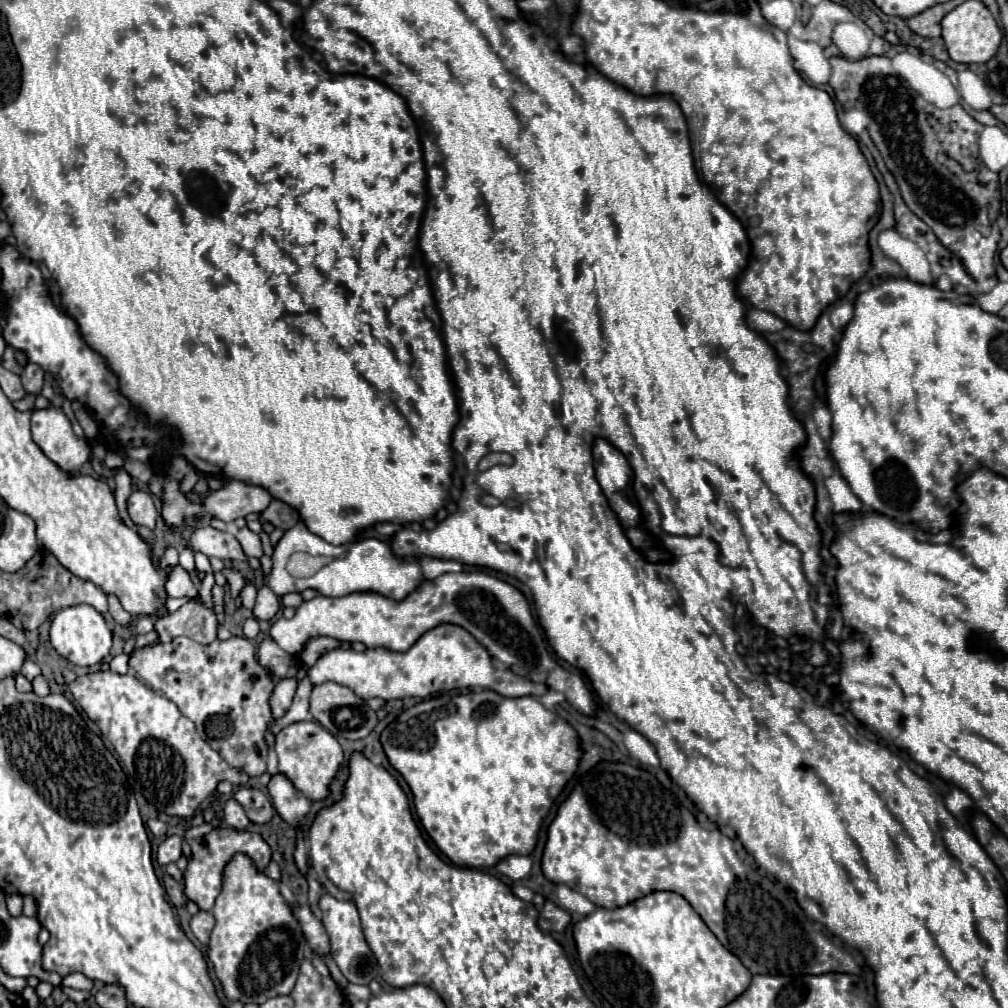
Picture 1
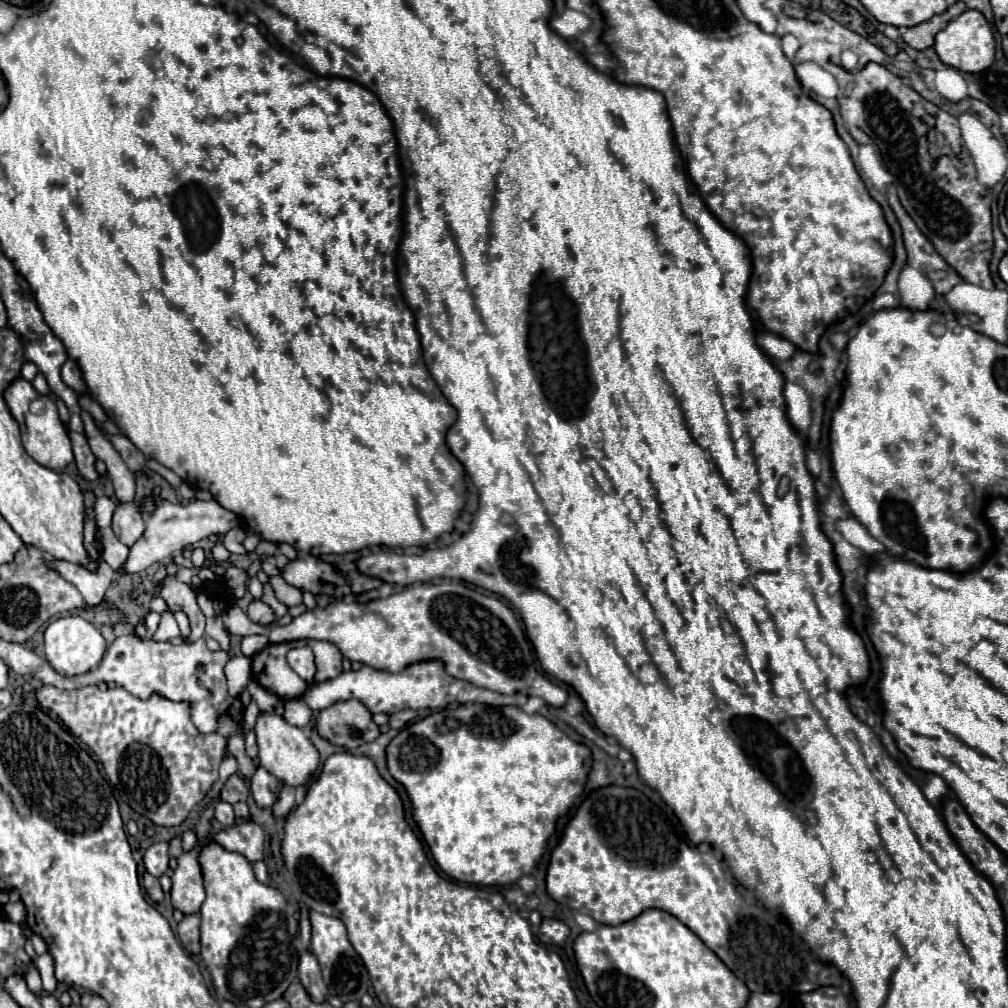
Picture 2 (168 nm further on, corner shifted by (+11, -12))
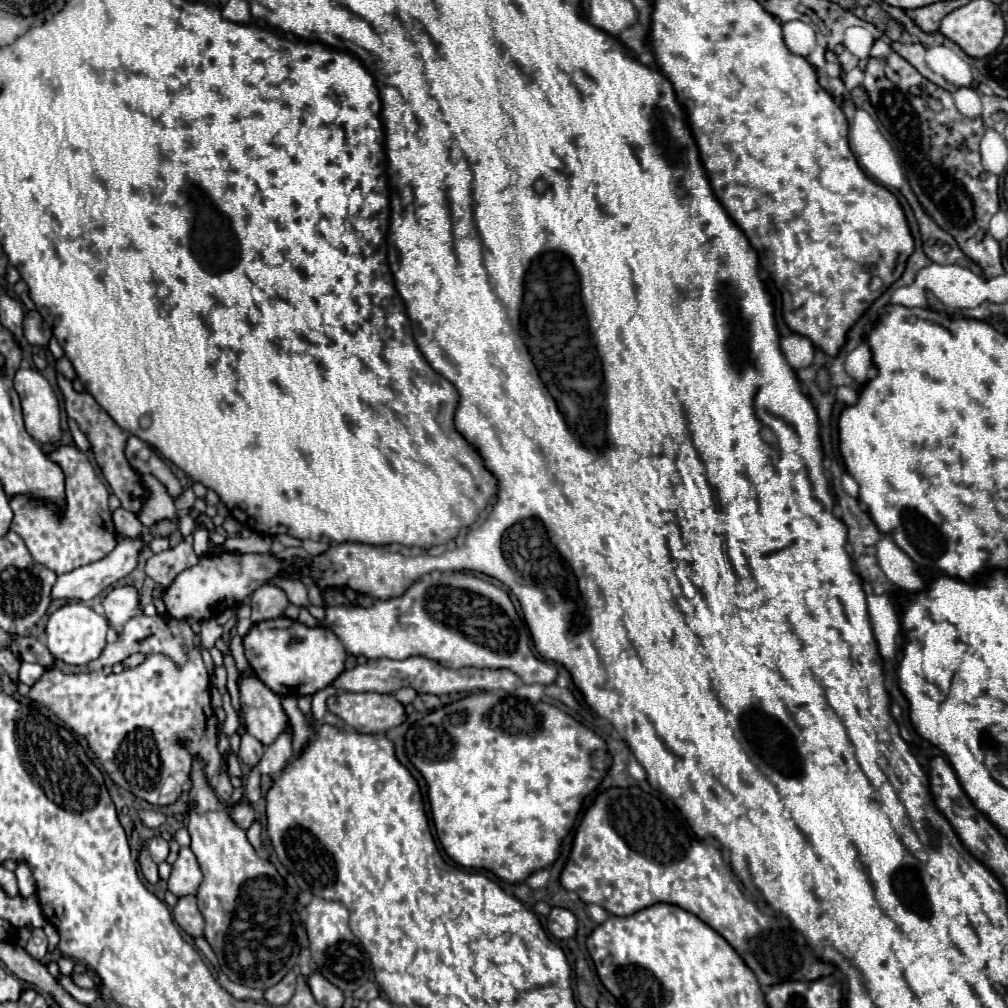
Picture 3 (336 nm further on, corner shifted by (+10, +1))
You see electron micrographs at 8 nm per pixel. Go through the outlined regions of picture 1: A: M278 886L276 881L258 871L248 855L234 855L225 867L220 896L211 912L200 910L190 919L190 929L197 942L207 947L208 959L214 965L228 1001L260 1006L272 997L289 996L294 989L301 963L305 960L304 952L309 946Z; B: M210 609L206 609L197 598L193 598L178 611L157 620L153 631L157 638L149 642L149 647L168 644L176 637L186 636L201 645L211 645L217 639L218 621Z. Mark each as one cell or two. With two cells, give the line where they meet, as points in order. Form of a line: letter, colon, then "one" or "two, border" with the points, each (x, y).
A: two, border (211, 912), (214, 926), (207, 946)
B: one

